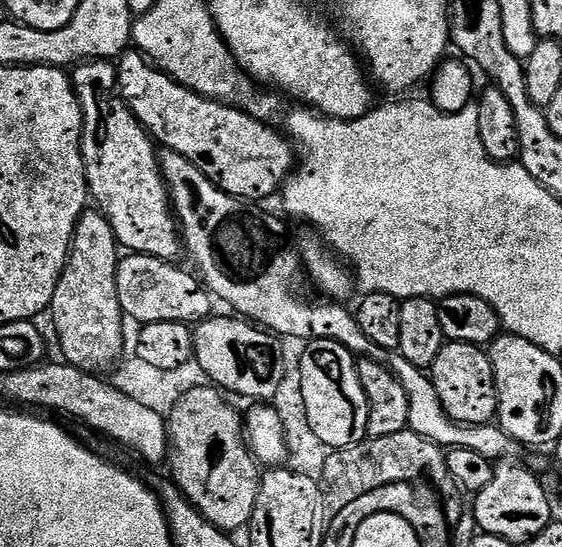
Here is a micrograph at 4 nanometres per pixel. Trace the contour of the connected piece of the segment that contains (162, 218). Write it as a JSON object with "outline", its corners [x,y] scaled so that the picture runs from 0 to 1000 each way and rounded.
{"outline":[[[196,108],[144,113],[130,128],[128,154],[146,197],[146,289],[165,373],[198,410],[219,457],[315,479],[317,468],[326,468],[327,450],[288,324],[285,280],[274,252],[238,216],[210,170],[205,113]]]}

